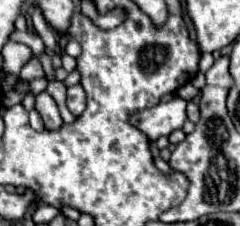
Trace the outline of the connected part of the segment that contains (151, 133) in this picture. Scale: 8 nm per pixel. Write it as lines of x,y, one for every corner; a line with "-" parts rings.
175,97
167,103
159,103
149,109
133,111
129,115
129,123
143,131
151,141
157,141
161,135
169,135
171,131
181,129
183,121
187,119
185,105
187,105
185,99

